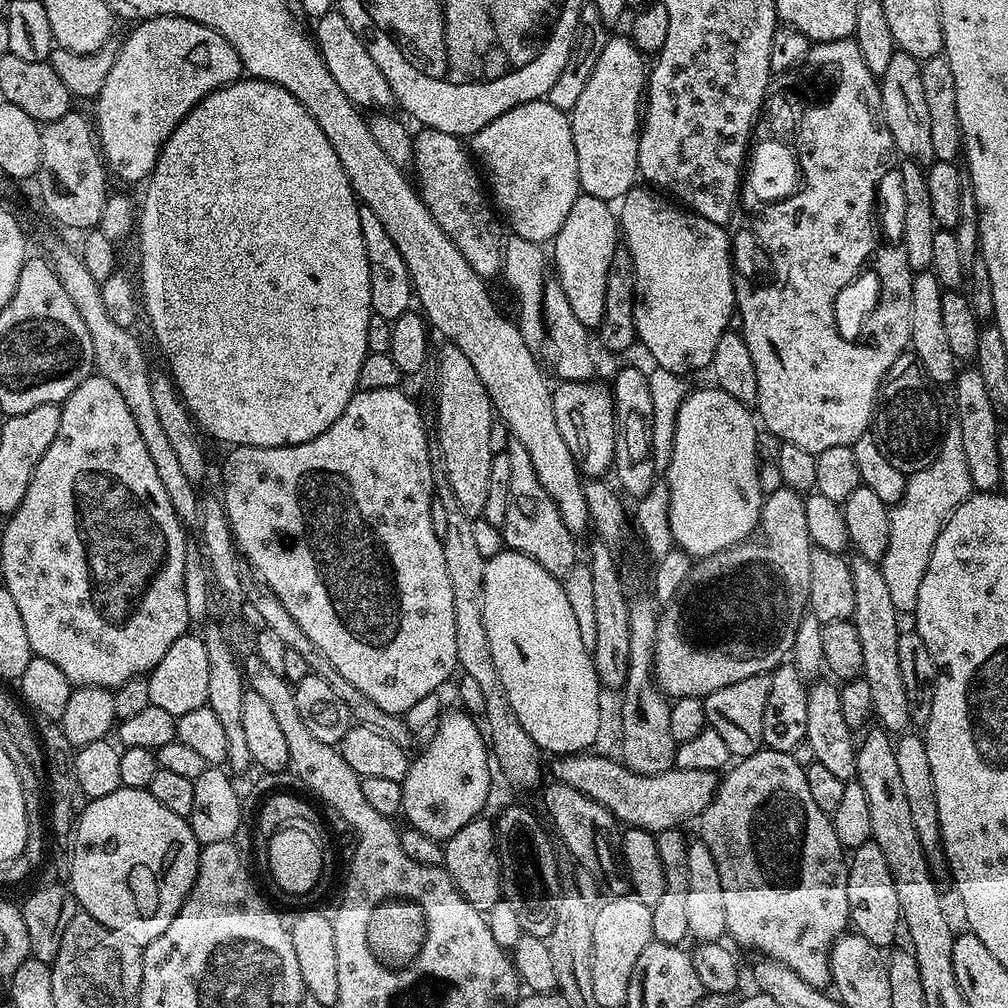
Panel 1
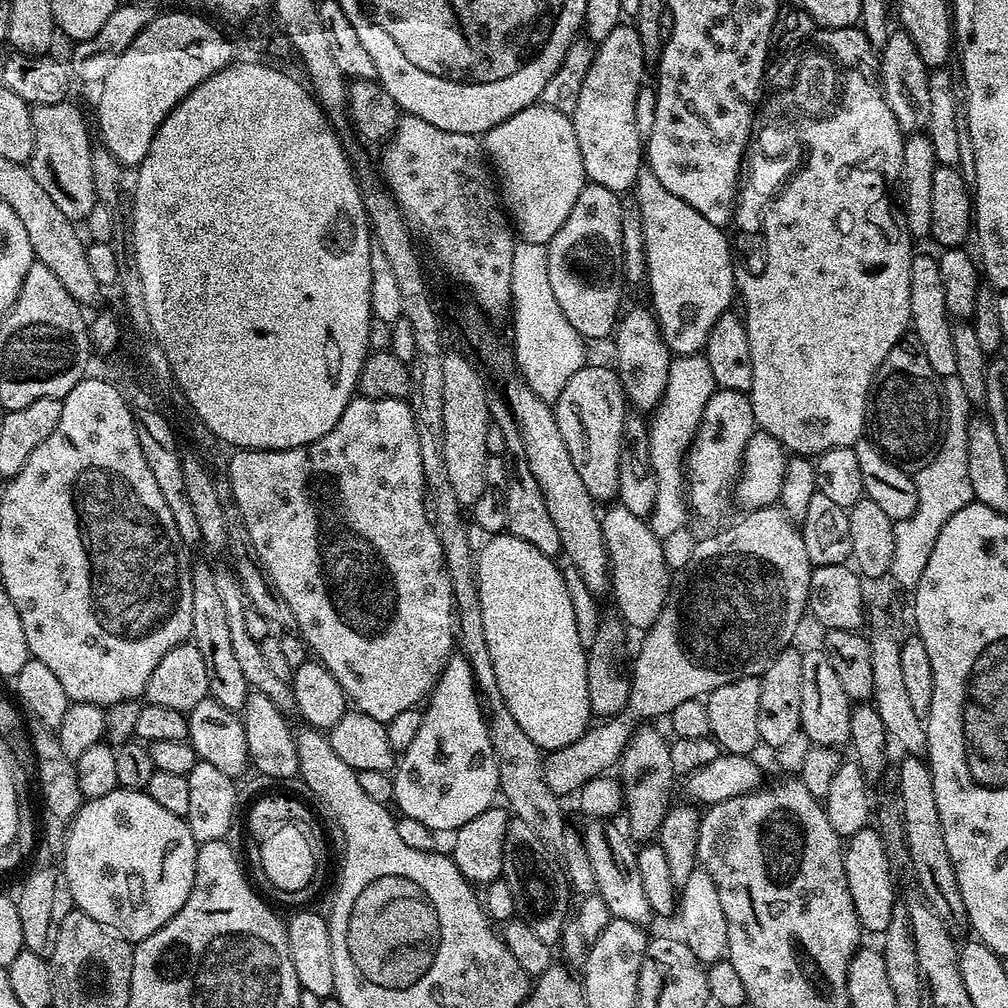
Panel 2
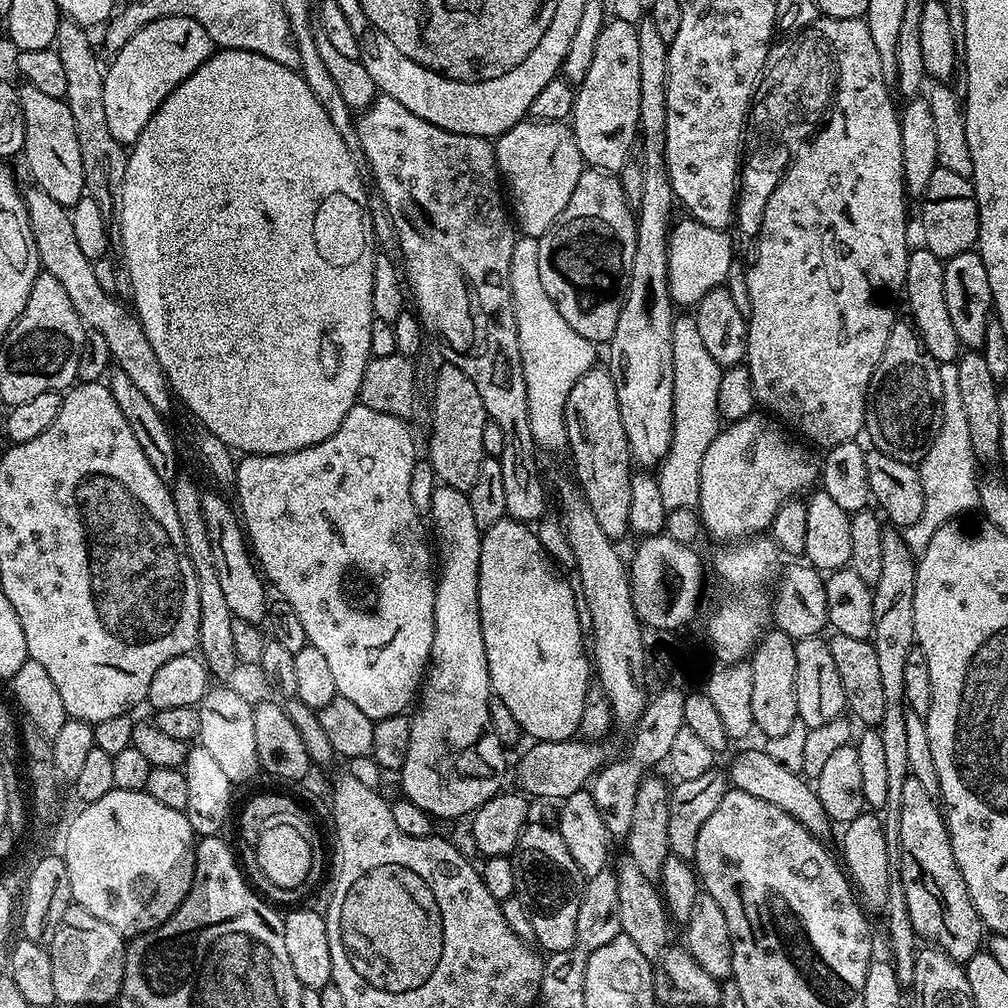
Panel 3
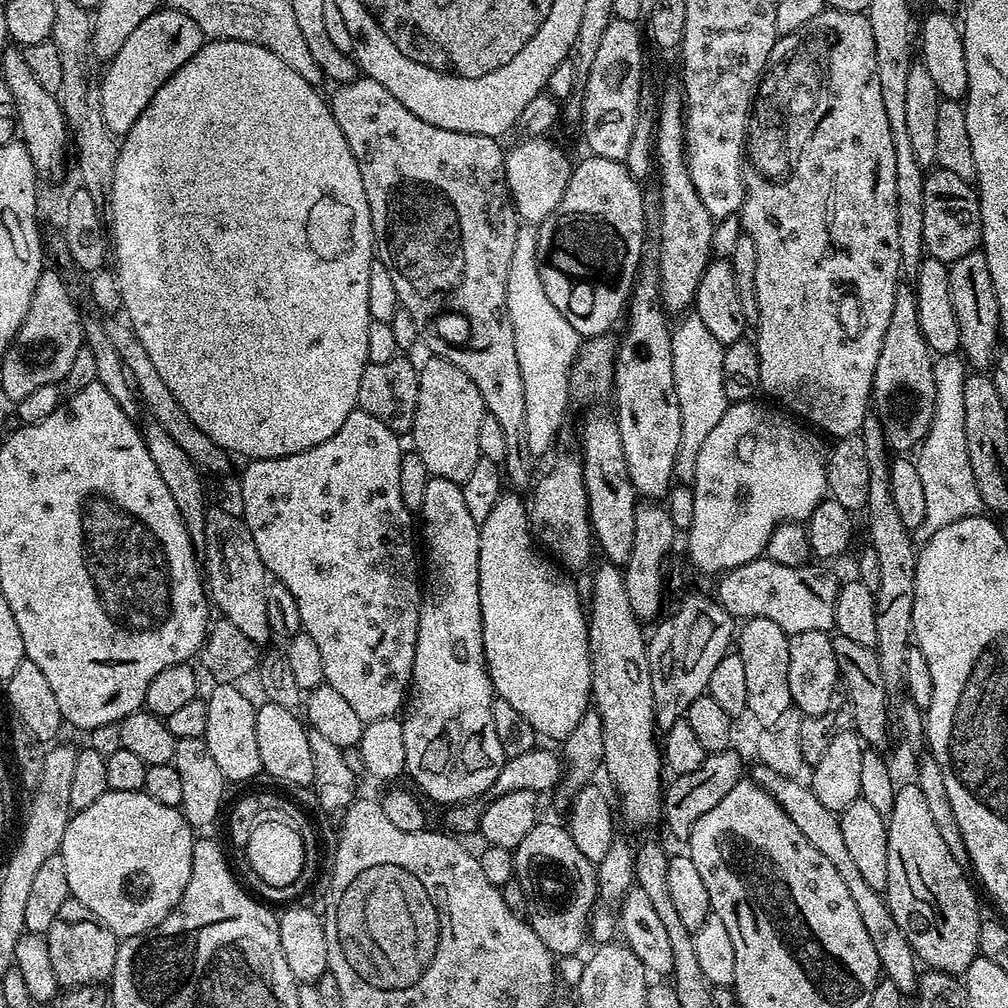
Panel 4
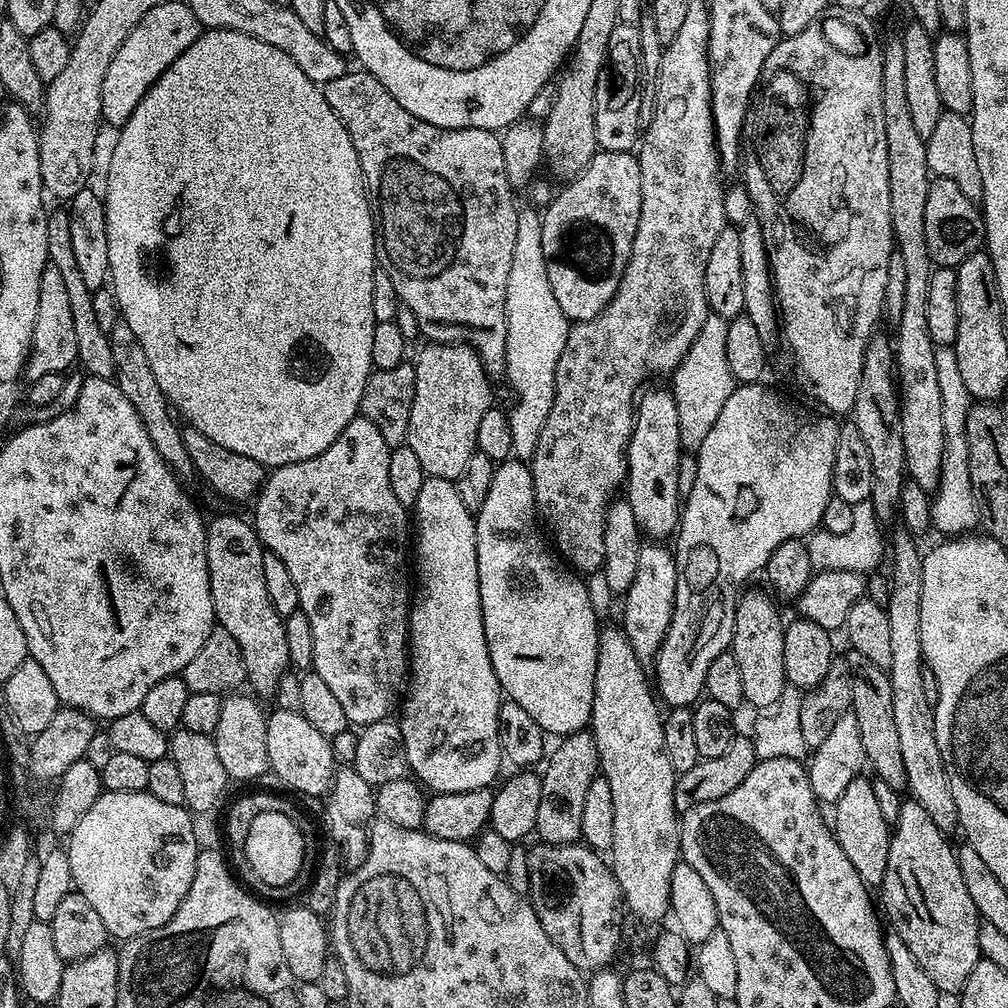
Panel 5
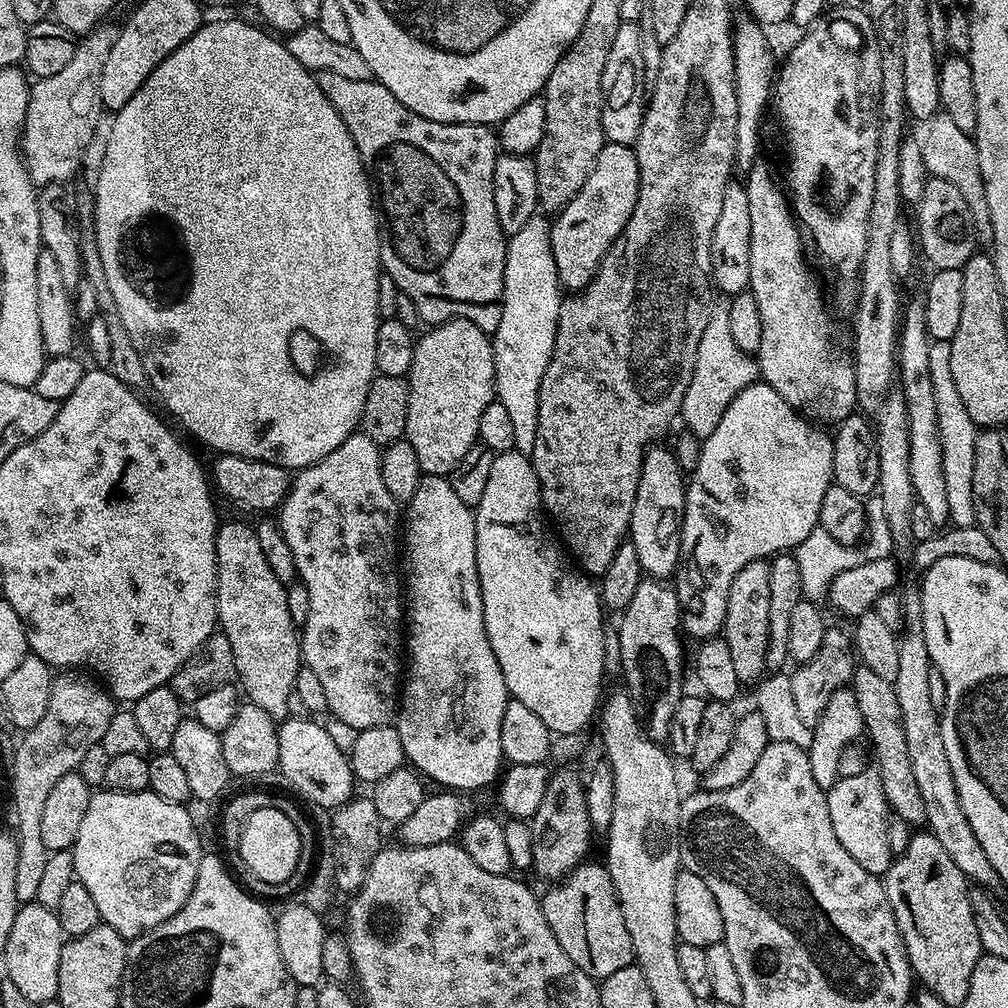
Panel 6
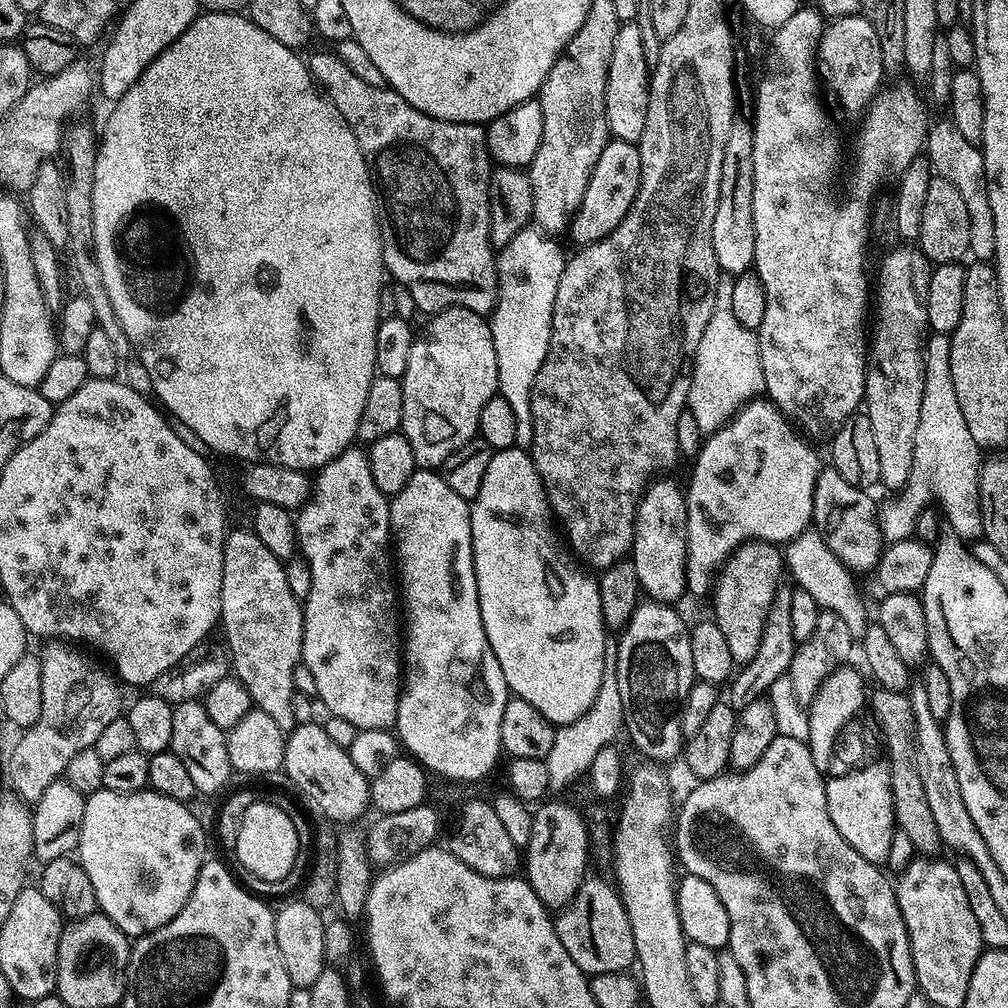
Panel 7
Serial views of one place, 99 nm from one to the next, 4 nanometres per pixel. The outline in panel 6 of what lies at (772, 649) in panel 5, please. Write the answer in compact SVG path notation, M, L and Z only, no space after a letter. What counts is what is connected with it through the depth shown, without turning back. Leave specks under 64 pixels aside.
M755 560L742 570L738 570L738 578L734 578L734 586L730 586L730 598L726 602L726 622L722 639L726 646L730 646L730 655L732 655L733 665L741 685L748 686L751 680L753 682L761 679L762 673L766 668L766 650L768 649L768 639L770 638L770 563L768 560Z

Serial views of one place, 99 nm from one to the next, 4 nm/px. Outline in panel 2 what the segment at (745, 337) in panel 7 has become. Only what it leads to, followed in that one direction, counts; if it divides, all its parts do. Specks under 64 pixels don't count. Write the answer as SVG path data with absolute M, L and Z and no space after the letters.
M702 354L695 356L673 355L668 362L666 390L650 416L648 449L650 466L658 478L658 498L654 498L654 510L647 517L648 527L658 537L665 537L684 528L690 520L690 505L686 495L686 457L696 441L696 431L702 422L702 410L706 402L718 391L714 374Z

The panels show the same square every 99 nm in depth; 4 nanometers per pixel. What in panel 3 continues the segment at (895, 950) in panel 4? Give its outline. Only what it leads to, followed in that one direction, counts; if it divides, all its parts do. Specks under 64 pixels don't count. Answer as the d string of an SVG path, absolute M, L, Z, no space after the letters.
M765 749L744 750L738 753L732 760L730 768L726 770L729 783L740 792L750 794L751 797L760 798L785 810L796 821L806 826L814 835L821 838L828 837L832 821L829 819L818 798L815 787L804 779L799 773L792 772L768 756Z

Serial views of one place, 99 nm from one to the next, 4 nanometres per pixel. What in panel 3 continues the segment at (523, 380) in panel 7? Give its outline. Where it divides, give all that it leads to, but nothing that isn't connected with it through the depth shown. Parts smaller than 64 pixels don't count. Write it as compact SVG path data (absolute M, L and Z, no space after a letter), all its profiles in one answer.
M521 235L519 239L517 239L516 245L514 246L514 254L510 254L510 290L512 291L512 305L514 306L514 314L516 315L518 342L520 343L520 353L522 354L522 370L524 371L524 377L526 378L526 402L530 406L530 434L534 438L537 449L544 450L544 448L549 448L552 452L558 451L559 448L561 448L561 450L567 449L566 398L570 398L570 390L574 390L574 382L578 382L578 378L582 378L597 363L597 345L593 343L593 341L582 338L582 334L578 334L578 330L574 330L574 326L570 326L570 322L566 322L566 318L562 318L562 314L558 314L558 306L554 306L550 294L546 294L546 286L542 286L542 278L538 275L537 237Z

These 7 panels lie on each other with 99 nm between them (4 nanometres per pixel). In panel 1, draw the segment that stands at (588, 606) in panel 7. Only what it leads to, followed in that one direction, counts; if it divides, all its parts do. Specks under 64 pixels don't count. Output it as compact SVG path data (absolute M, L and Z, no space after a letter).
M503 550L484 562L484 618L486 639L497 668L498 678L518 721L534 740L541 753L554 752L557 757L583 753L591 749L601 735L600 694L602 687L595 672L593 653L582 646L574 610L566 599L566 590L557 577L538 566L534 558L521 552Z

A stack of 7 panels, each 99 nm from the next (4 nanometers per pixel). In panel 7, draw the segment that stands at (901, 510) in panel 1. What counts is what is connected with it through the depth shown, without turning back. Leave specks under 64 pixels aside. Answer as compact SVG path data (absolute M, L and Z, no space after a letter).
M944 334L927 337L924 350L924 385L922 386L922 414L918 418L918 430L914 434L914 454L912 458L922 458L926 466L934 470L932 495L947 527L955 536L965 542L976 542L984 535L982 510L980 509L980 466L982 449L970 435L962 406L958 406L958 394L954 394L954 378L950 378L950 339Z

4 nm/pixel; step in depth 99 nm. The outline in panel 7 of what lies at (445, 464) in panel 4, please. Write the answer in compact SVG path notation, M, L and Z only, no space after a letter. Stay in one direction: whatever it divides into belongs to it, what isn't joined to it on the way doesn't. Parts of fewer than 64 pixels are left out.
M443 308L442 311L435 313L432 320L424 328L424 333L419 333L418 338L413 339L410 346L410 358L407 359L405 374L402 377L402 422L400 427L402 434L410 442L410 450L414 450L417 469L436 470L447 462L455 451L458 451L465 443L471 440L480 431L480 419L482 418L482 406L490 402L490 398L498 392L498 358L494 354L494 342L492 341L491 323L481 313L465 308Z

